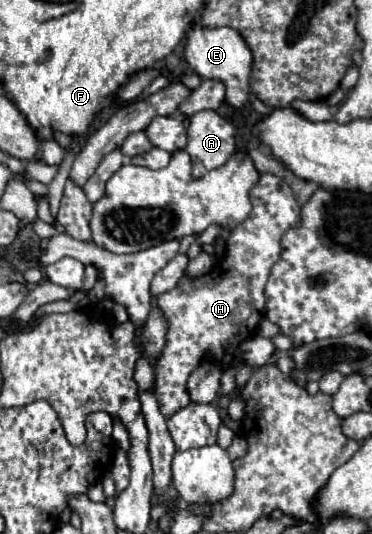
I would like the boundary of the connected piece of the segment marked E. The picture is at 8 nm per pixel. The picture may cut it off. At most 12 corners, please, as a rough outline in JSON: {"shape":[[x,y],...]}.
{"shape":[[194,25],[186,61],[246,107],[252,53],[232,27]]}

